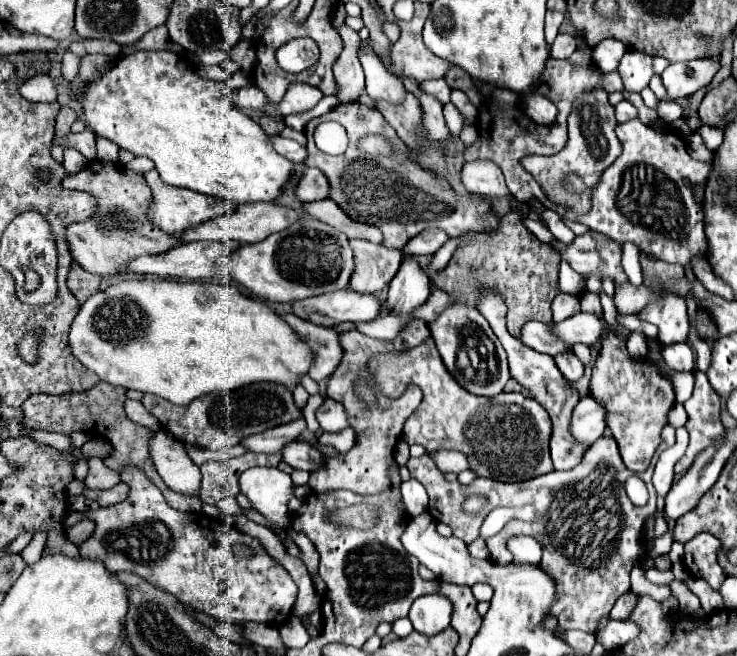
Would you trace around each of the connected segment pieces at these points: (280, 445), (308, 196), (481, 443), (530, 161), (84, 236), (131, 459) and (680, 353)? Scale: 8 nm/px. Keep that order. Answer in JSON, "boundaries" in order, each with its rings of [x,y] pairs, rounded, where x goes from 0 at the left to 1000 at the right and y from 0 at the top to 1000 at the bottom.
{"boundaries":[[[[404,636],[396,645],[377,648],[372,654],[358,657],[358,660],[334,666],[328,672],[328,678],[339,688],[347,688],[347,691],[380,691],[391,675],[404,672],[407,660],[412,654],[415,654],[415,642],[412,642],[412,636]]],[[[415,255],[412,270],[407,273],[407,282],[404,282],[404,288],[402,288],[402,297],[404,297],[404,303],[407,303],[410,309],[445,303],[445,297],[448,297],[445,273],[442,273],[440,264],[434,264],[431,258]]],[[[578,517],[573,526],[554,532],[554,535],[518,538],[499,553],[499,566],[510,578],[516,599],[521,599],[526,605],[543,605],[545,596],[551,593],[551,587],[556,587],[556,584],[567,587],[573,593],[575,611],[567,617],[567,623],[548,645],[545,669],[554,678],[567,675],[578,684],[578,691],[589,691],[589,688],[600,688],[600,684],[624,688],[635,697],[638,718],[643,718],[646,727],[662,727],[662,730],[681,733],[681,736],[716,733],[716,730],[725,730],[725,727],[733,727],[733,724],[752,718],[746,688],[744,688],[749,648],[746,648],[746,636],[738,627],[738,620],[730,611],[725,611],[722,605],[714,605],[708,599],[678,599],[678,602],[665,605],[665,608],[635,599],[608,569],[586,517]]],[[[803,136],[798,142],[790,142],[779,154],[779,166],[771,178],[771,218],[768,224],[749,238],[722,236],[711,239],[711,258],[722,264],[722,270],[733,279],[733,285],[741,291],[741,297],[763,313],[773,313],[787,325],[795,325],[801,319],[801,294],[768,294],[768,285],[763,282],[763,273],[771,264],[782,264],[792,273],[795,285],[803,288],[814,276],[814,264],[841,236],[841,215],[833,206],[836,178],[833,163],[825,157],[825,142],[820,136]]],[[[141,245],[125,248],[130,248],[130,258],[117,255],[109,264],[92,267],[84,276],[87,288],[119,291],[133,306],[130,331],[117,334],[111,340],[95,340],[90,346],[95,386],[119,416],[130,416],[136,422],[160,422],[163,416],[171,413],[168,404],[174,404],[179,395],[193,389],[225,386],[228,380],[242,373],[242,367],[233,358],[223,355],[201,334],[198,325],[206,309],[206,294],[193,264],[182,264],[155,248]]],[[[136,581],[133,587],[128,587],[119,596],[111,599],[87,599],[87,602],[43,602],[33,611],[30,627],[33,627],[33,651],[38,654],[54,654],[54,657],[76,657],[76,660],[100,660],[100,657],[111,657],[122,666],[138,666],[147,669],[152,675],[157,675],[160,689],[141,701],[142,707],[156,716],[163,718],[166,712],[185,712],[193,715],[198,721],[198,727],[220,748],[225,767],[242,779],[271,779],[274,776],[274,764],[269,758],[242,758],[242,752],[228,748],[228,742],[223,739],[223,733],[217,730],[206,697],[201,691],[201,675],[209,666],[209,660],[193,648],[179,645],[171,630],[168,630],[168,611],[171,611],[171,593],[168,590],[155,590],[144,581]]],[[[934,523],[901,526],[896,541],[909,563],[917,563],[917,566],[939,566],[942,563],[942,538]]]]}

